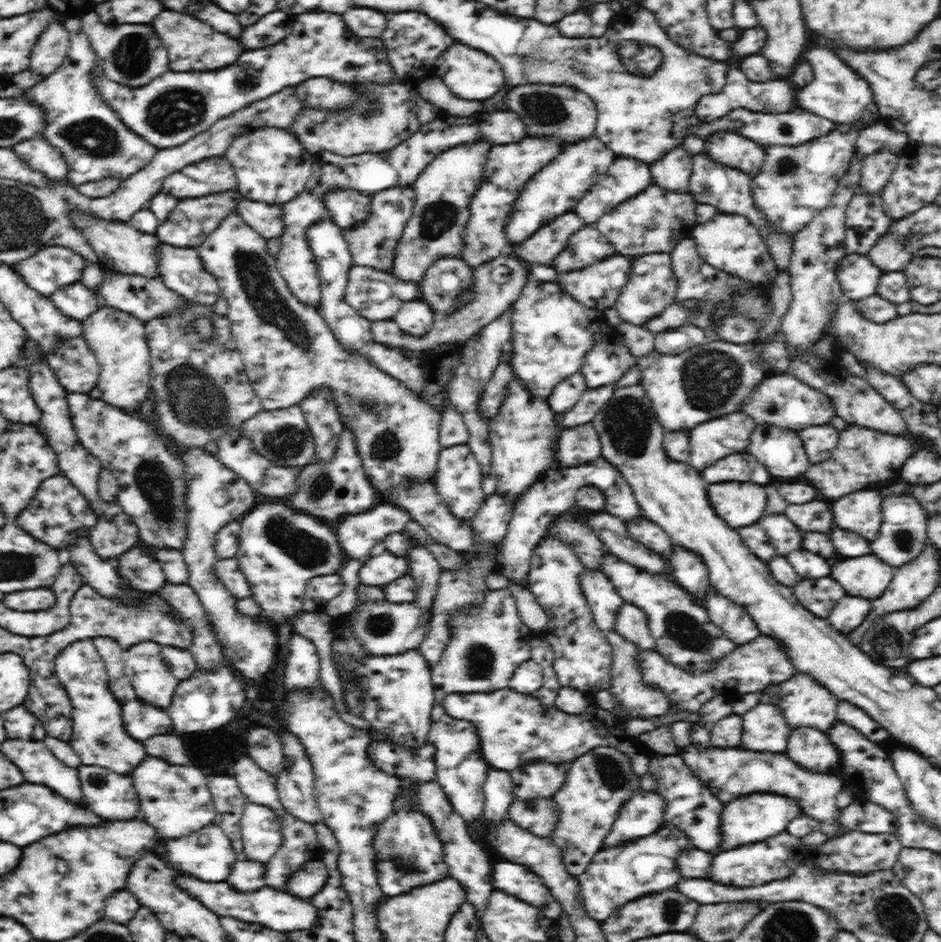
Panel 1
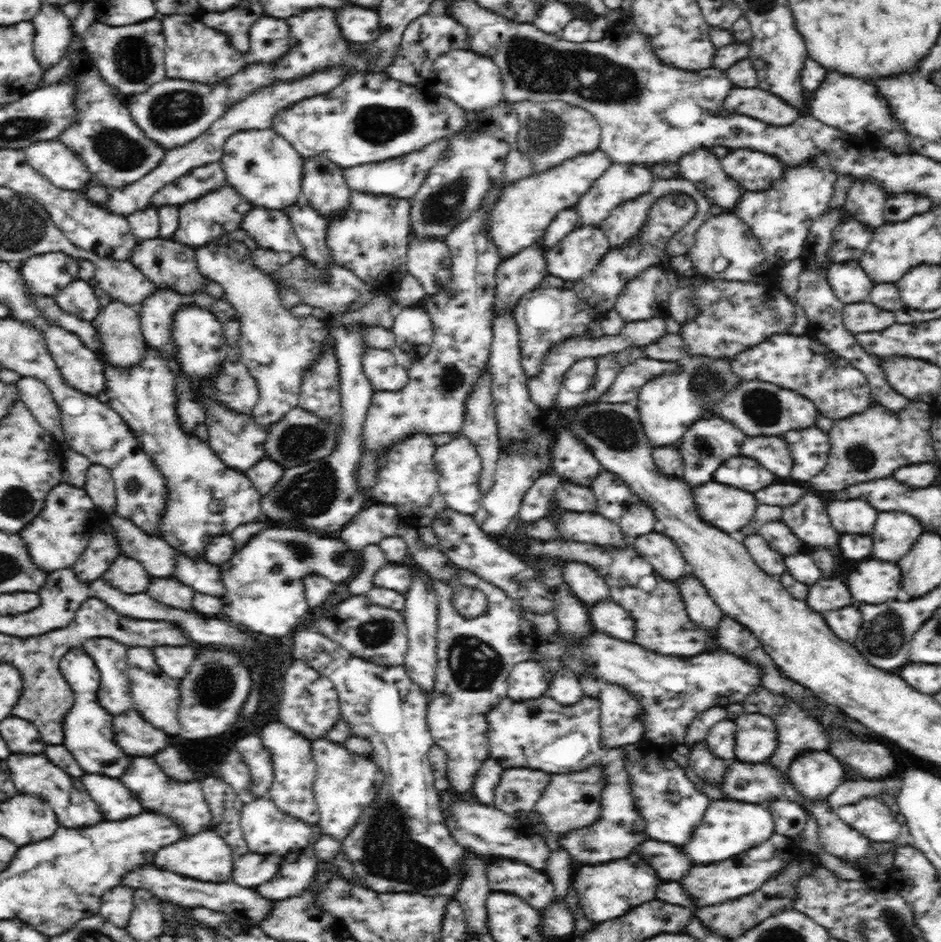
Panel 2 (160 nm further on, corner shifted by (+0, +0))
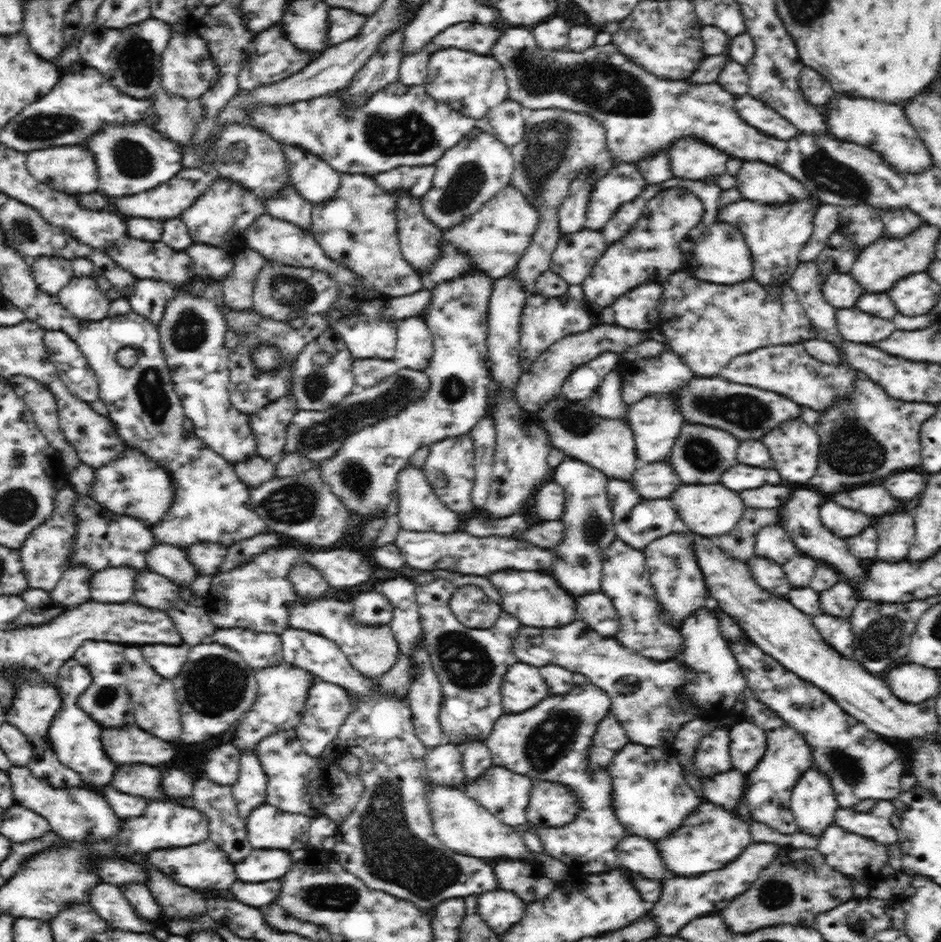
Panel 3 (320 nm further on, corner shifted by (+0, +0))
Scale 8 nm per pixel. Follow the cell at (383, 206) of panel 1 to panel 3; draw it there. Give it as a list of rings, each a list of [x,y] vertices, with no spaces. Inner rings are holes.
[[[342,173],[339,190],[334,192],[334,196],[332,196],[330,200],[326,200],[326,202],[313,204],[311,214],[312,224],[310,224],[309,229],[311,234],[320,243],[320,246],[324,249],[324,252],[328,255],[328,258],[331,258],[333,261],[341,262],[342,265],[346,265],[350,270],[352,270],[353,274],[358,277],[358,280],[360,280],[362,284],[366,285],[369,289],[377,290],[379,294],[384,295],[386,298],[413,295],[415,292],[423,289],[419,273],[413,268],[413,266],[409,265],[409,262],[401,253],[398,235],[398,222],[396,222],[395,210],[396,203],[394,196],[381,189],[381,187],[377,185],[374,177],[368,177],[362,174]]]

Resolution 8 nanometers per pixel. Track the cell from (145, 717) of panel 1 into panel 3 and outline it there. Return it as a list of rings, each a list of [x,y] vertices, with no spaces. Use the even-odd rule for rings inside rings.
[[[136,724],[119,729],[103,729],[102,743],[104,752],[116,764],[148,762],[150,766],[160,766],[174,756],[174,750],[168,742],[150,736]]]

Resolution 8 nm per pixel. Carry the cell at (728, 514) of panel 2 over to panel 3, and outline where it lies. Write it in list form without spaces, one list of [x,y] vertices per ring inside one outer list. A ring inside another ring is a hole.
[[[682,483],[676,486],[675,492],[670,494],[668,500],[677,514],[680,527],[694,536],[702,535],[711,538],[728,534],[738,525],[740,516],[744,512],[744,504],[740,496],[720,484],[700,486],[700,484]]]

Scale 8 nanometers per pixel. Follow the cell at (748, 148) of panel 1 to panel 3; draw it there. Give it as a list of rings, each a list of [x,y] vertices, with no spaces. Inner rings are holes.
[[[760,161],[743,162],[736,178],[740,198],[748,201],[776,204],[792,203],[810,195],[804,186],[779,167]]]

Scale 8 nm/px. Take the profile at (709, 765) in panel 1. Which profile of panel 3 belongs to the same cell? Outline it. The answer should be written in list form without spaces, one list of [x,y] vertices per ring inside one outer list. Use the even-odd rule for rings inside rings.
[[[832,823],[818,838],[816,848],[822,853],[824,860],[832,869],[842,873],[850,881],[850,884],[862,883],[872,887],[882,879],[882,869],[890,860],[889,845],[876,842],[875,840],[852,834],[852,831]]]

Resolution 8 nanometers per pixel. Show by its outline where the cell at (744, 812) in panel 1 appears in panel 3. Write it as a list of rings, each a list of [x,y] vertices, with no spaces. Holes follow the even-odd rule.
[[[703,801],[699,808],[692,812],[676,834],[655,841],[660,846],[660,854],[664,854],[664,862],[668,862],[668,870],[674,876],[694,876],[708,870],[724,868],[726,864],[738,858],[744,849],[752,843],[750,826],[736,812],[724,810],[712,802]]]

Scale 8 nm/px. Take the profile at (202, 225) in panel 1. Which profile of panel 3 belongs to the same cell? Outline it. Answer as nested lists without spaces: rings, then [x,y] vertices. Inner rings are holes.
[[[220,178],[202,196],[199,196],[195,203],[189,206],[180,217],[188,227],[189,236],[195,243],[225,247],[234,238],[244,236],[244,230],[264,214],[263,201],[256,194],[233,181]]]

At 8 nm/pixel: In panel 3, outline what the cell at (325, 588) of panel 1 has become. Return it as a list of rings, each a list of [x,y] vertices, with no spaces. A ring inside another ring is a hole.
[[[297,564],[290,572],[290,580],[295,592],[302,597],[324,598],[328,590],[332,590],[330,584],[323,578],[319,570],[312,565]]]

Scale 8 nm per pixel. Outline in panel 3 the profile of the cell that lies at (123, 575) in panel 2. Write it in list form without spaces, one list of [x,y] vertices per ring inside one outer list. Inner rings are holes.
[[[129,566],[112,567],[95,572],[91,579],[91,599],[99,603],[120,604],[132,598],[136,569]]]

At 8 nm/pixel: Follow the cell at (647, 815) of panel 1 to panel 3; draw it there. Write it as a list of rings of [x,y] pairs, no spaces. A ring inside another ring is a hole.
[[[591,682],[576,683],[566,694],[549,694],[530,710],[500,715],[484,741],[496,766],[527,775],[536,782],[560,783],[574,791],[582,807],[575,820],[546,830],[534,829],[533,833],[541,841],[542,854],[566,866],[575,865],[595,874],[620,868],[615,852],[619,842],[628,834],[623,823],[616,818],[614,787],[606,768],[588,771],[588,749],[592,746],[598,724],[610,708],[611,698],[605,690]]]

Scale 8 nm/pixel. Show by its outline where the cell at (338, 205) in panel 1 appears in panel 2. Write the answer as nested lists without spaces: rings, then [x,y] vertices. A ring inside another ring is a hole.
[[[318,155],[305,159],[303,166],[303,183],[301,186],[301,201],[316,209],[322,216],[340,214],[349,208],[350,189],[345,182],[342,169],[330,161],[326,155]]]

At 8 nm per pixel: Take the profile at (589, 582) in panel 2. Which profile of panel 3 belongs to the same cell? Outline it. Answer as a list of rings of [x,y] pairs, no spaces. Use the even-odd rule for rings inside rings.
[[[563,459],[554,468],[554,482],[563,487],[566,505],[561,522],[565,527],[562,541],[552,548],[557,560],[553,578],[561,588],[574,597],[587,596],[601,591],[603,563],[601,555],[604,550],[618,538],[616,537],[613,510],[608,498],[607,484],[609,481],[602,471],[580,462],[580,459]]]

